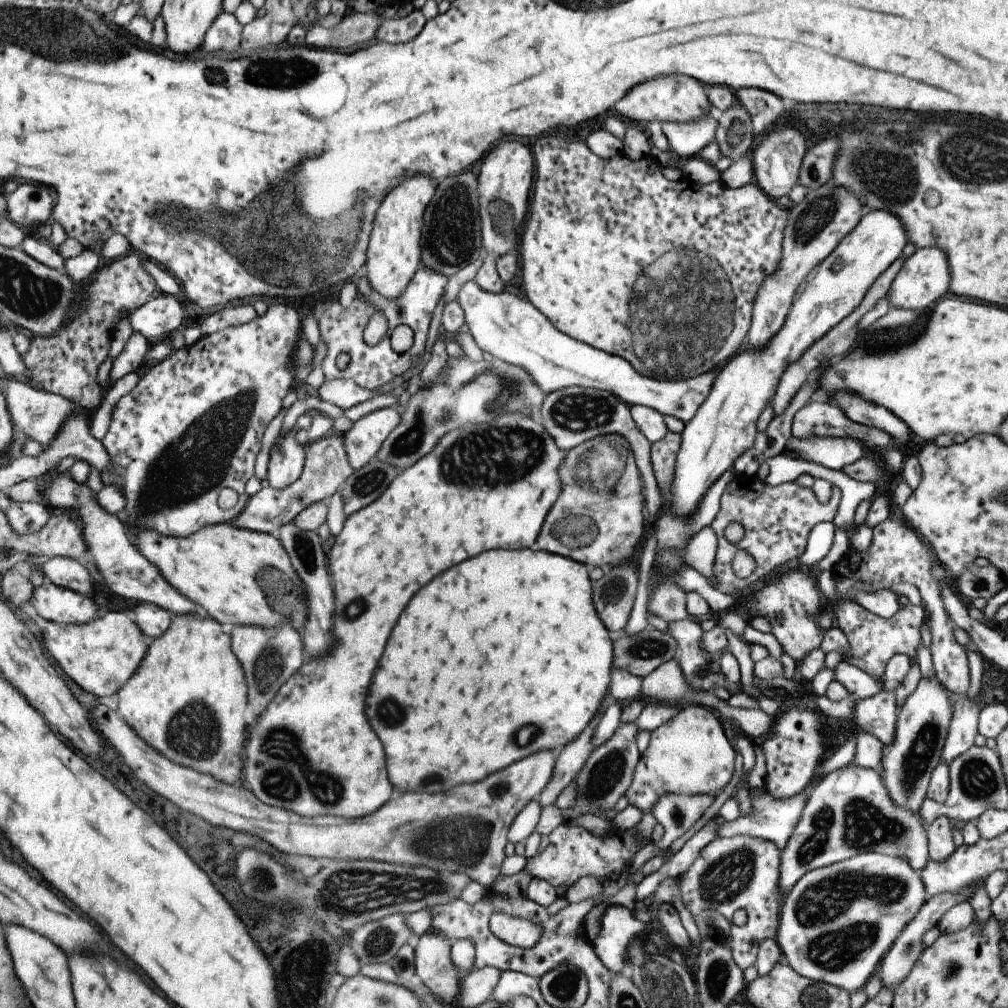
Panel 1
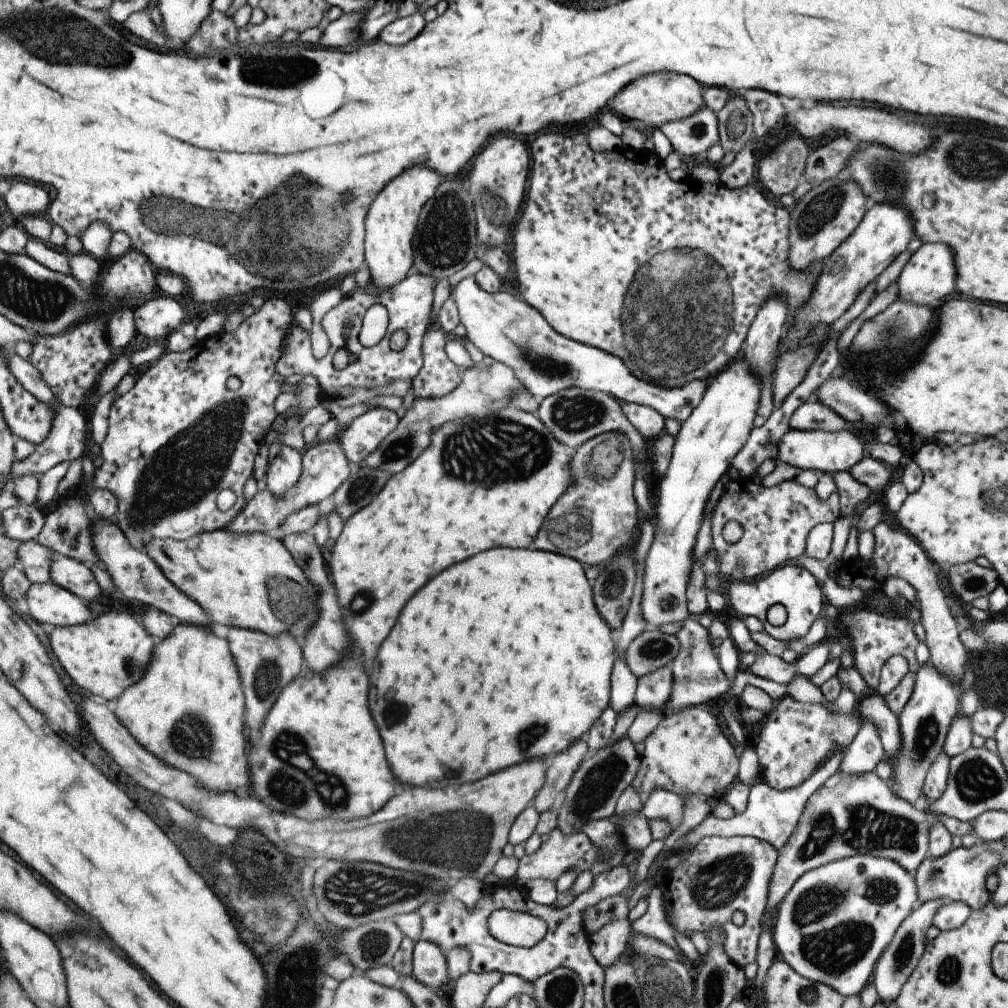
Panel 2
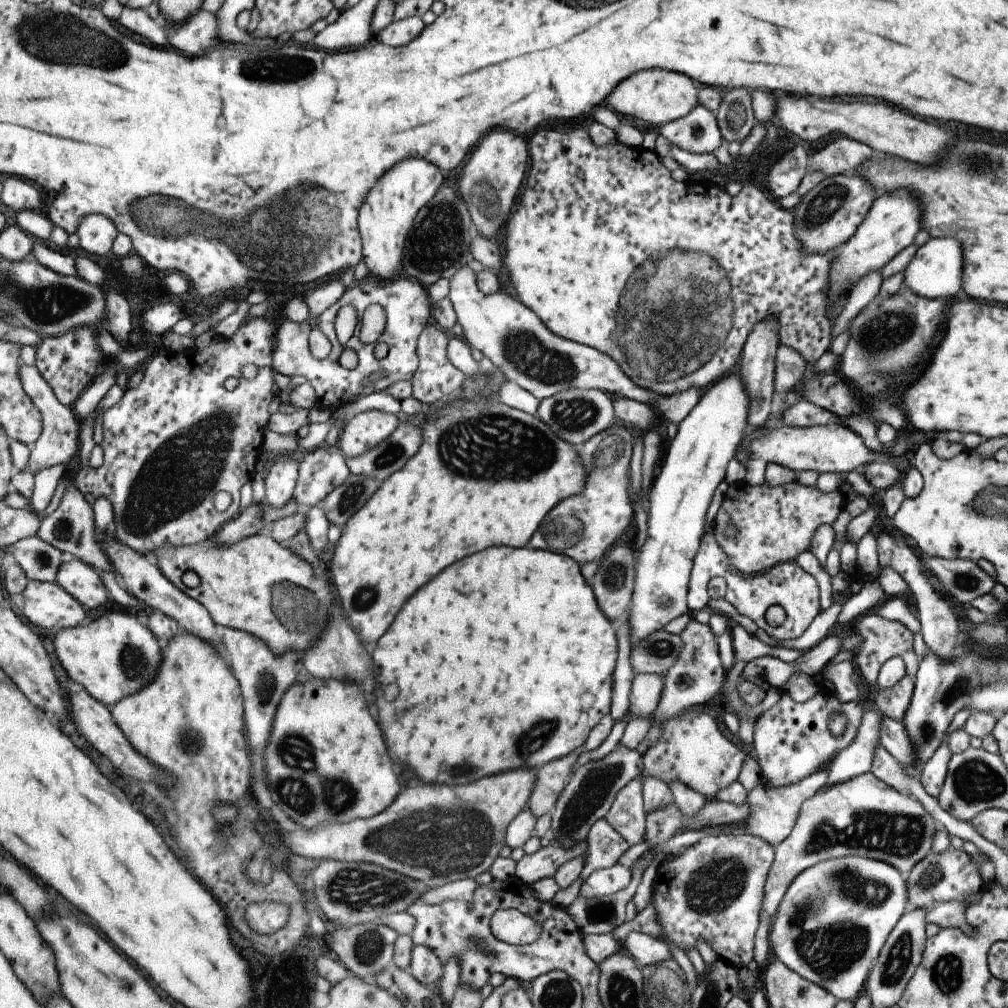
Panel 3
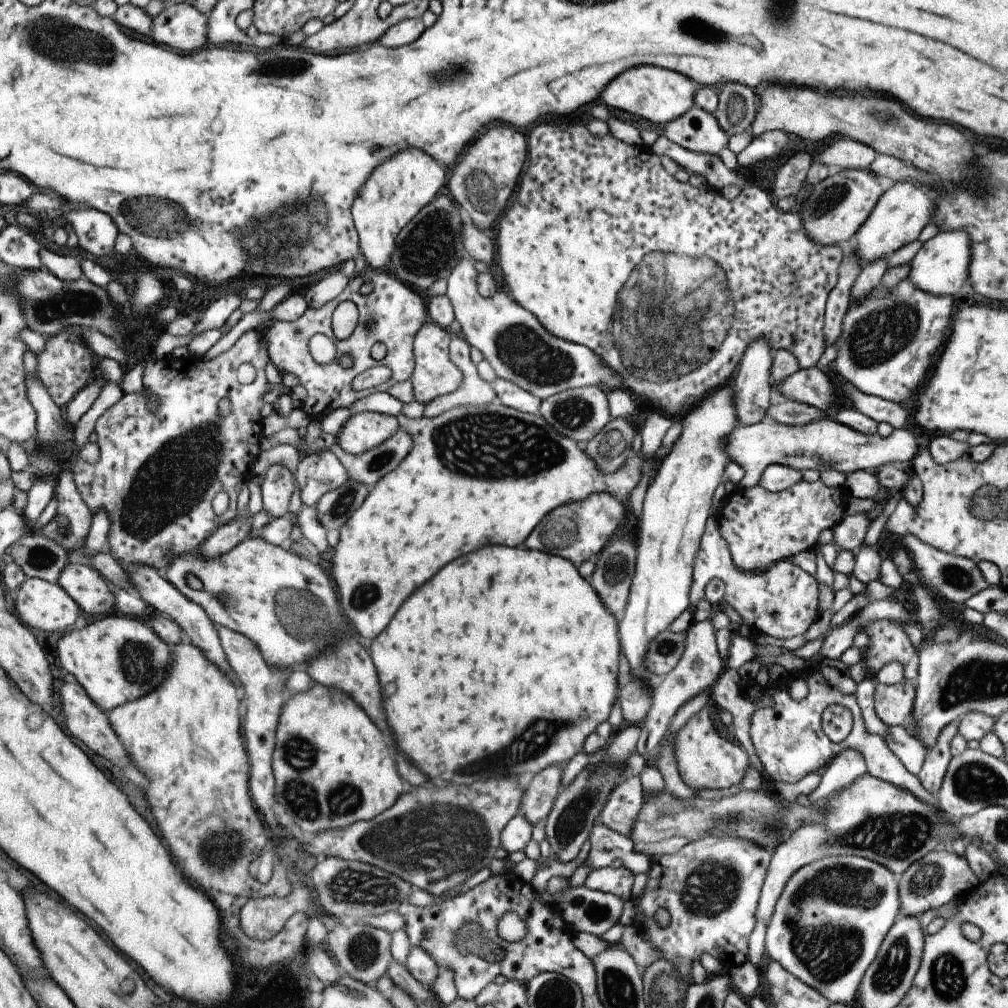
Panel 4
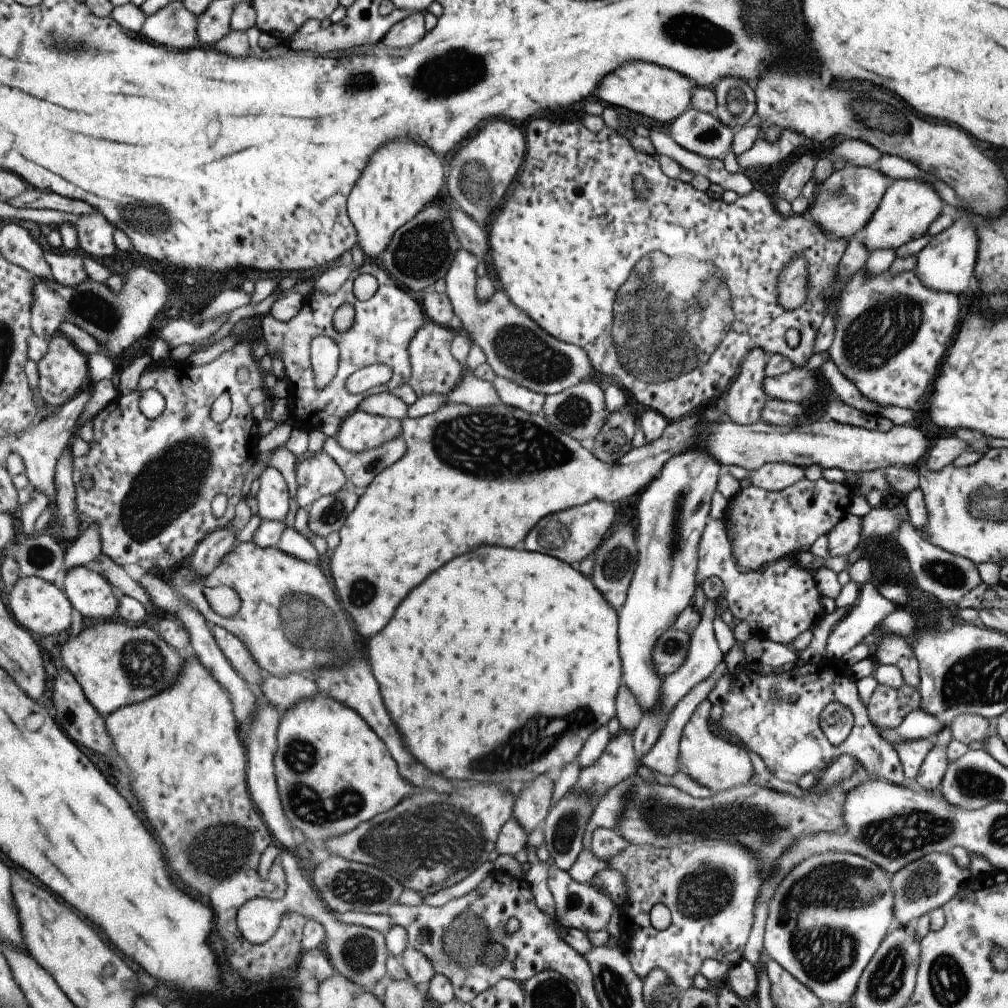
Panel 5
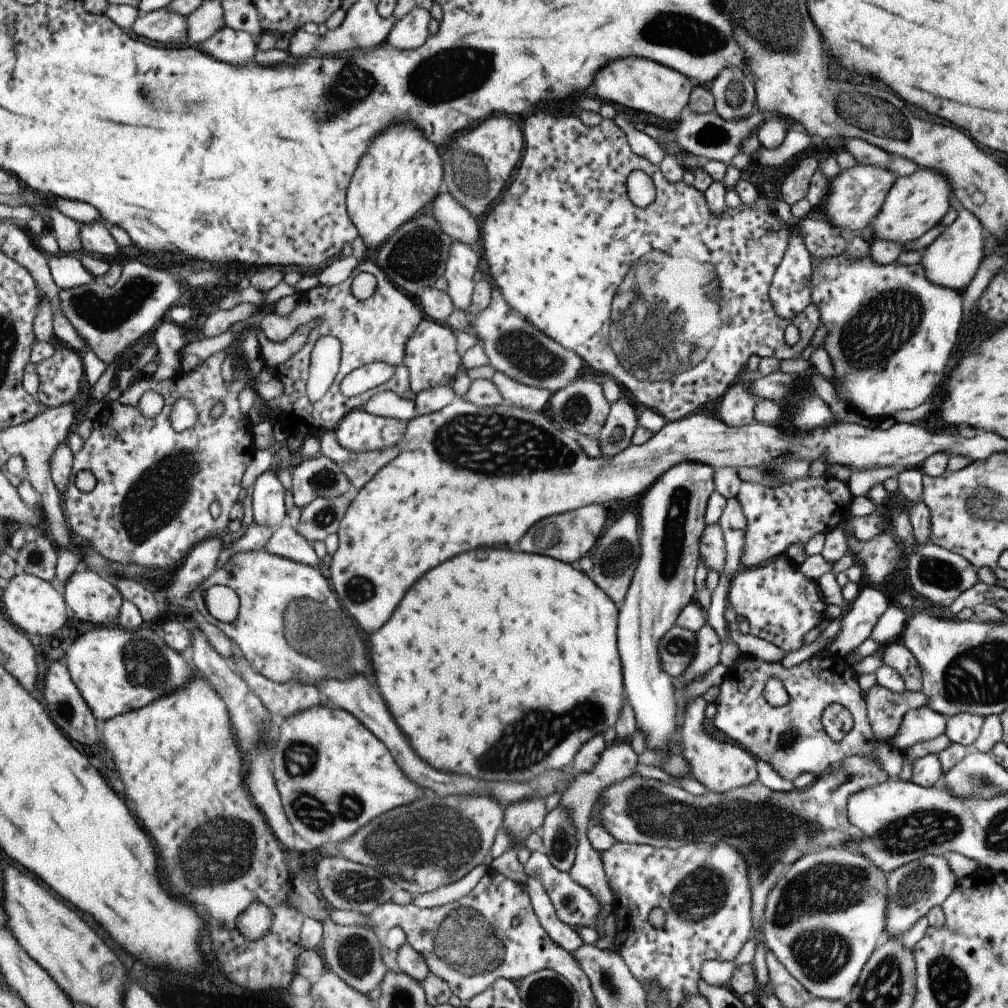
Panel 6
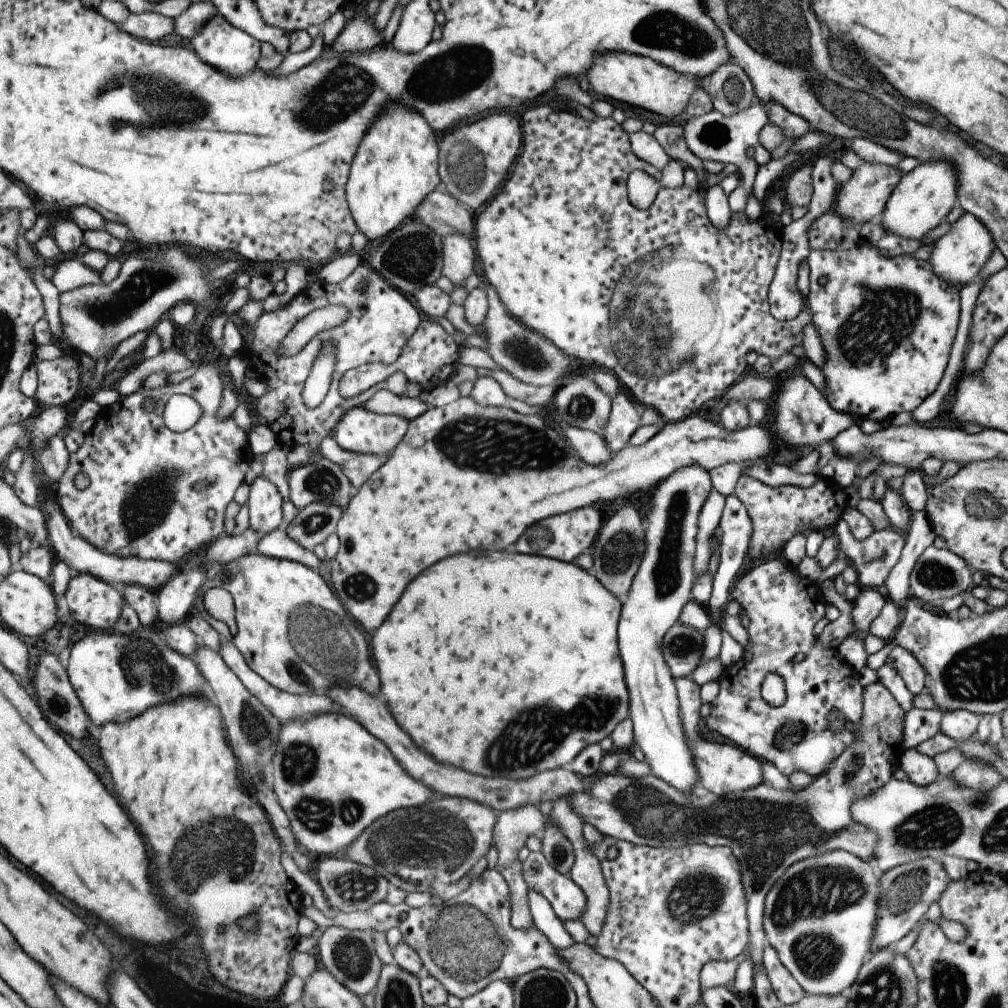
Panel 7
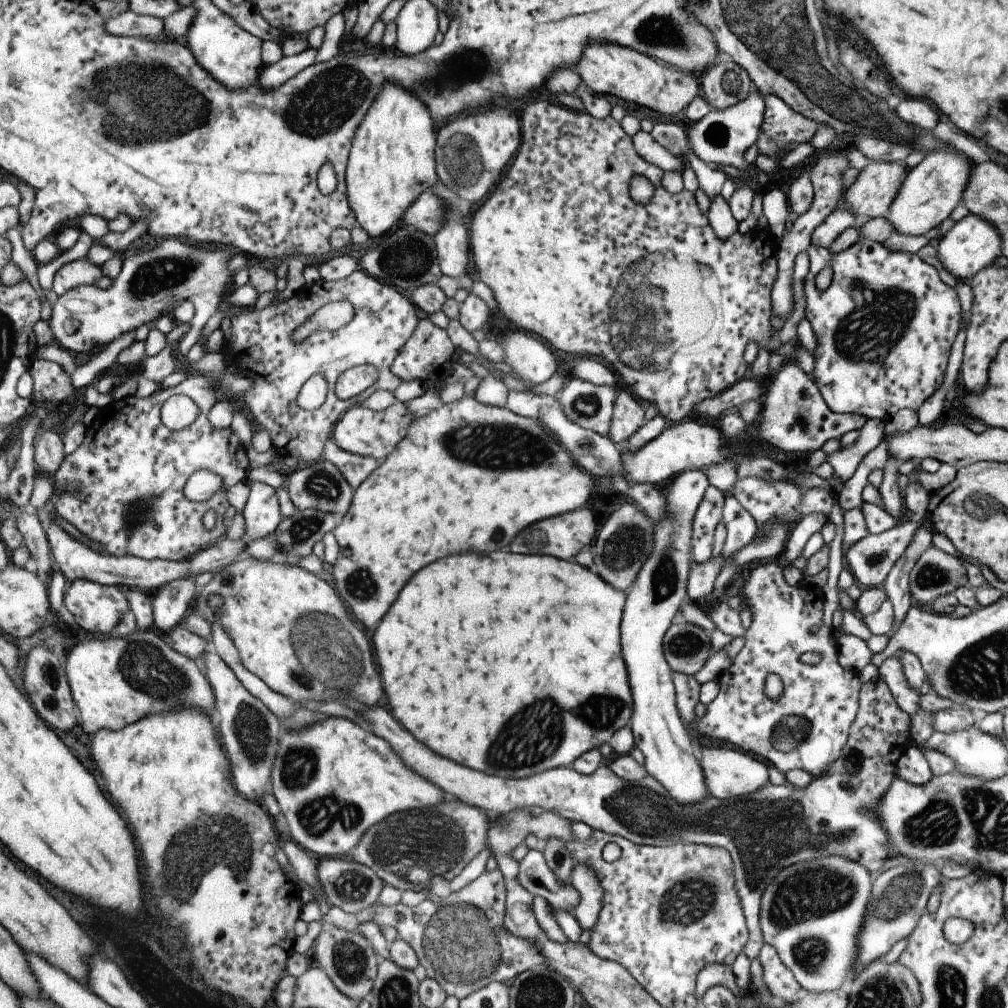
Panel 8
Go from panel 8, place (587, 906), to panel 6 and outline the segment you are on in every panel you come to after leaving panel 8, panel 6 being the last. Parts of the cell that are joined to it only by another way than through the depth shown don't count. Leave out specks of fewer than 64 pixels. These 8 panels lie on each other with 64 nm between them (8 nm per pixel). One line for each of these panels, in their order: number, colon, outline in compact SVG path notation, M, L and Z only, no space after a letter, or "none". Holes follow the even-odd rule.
6: M615 740L611 746L607 746L607 748L603 750L601 758L597 760L597 764L595 764L589 772L573 774L573 780L571 780L571 784L565 788L565 792L563 792L563 796L561 796L561 802L559 802L561 808L565 808L565 810L571 812L573 824L575 824L575 828L577 828L577 840L579 840L579 842L577 842L577 856L575 856L577 870L571 872L571 880L575 880L575 882L581 884L583 888L587 888L587 890L591 892L591 896L597 898L599 904L603 906L603 908L601 908L601 914L597 916L597 926L595 926L595 932L599 934L599 938L603 938L601 926L603 926L605 918L611 914L615 898L613 898L609 880L607 880L605 870L603 870L603 860L601 860L601 856L591 848L591 844L589 844L589 840L587 840L589 818L591 818L591 810L593 810L593 806L599 802L601 794L603 794L609 786L615 786L615 784L623 782L625 778L631 778L631 776L635 774L637 764L639 764L639 758L637 758L637 754L633 752L631 744L629 744L629 742L619 742L619 740ZM527 798L525 802L517 802L513 806L507 806L507 816L505 816L505 826L511 834L515 834L515 846L503 854L501 858L493 860L491 870L505 874L507 878L519 882L521 886L527 884L529 872L527 868L519 862L519 850L525 848L525 840L535 834L543 832L545 826L545 798Z
7: M559 798L555 802L555 806L553 806L553 810L551 810L549 816L545 816L535 804L521 806L521 808L507 810L507 812L499 814L499 822L497 822L497 830L495 830L495 846L497 846L497 852L499 852L499 860L497 860L497 866L495 868L505 874L507 882L513 888L513 926L517 930L531 930L535 926L533 910L529 906L529 888L531 886L525 880L525 864L523 864L523 860L519 860L519 852L525 846L525 842L529 842L531 836L541 836L543 838L545 824L549 820L553 820L563 830L563 834L567 836L567 840L575 848L577 870L573 874L569 874L569 878L583 890L583 894L587 898L587 908L585 908L583 916L579 918L579 922L583 922L583 926L589 930L589 934L593 934L597 938L601 934L601 928L603 928L603 922L605 922L605 914L607 914L607 906L611 902L609 900L609 888L605 884L605 878L603 878L603 872L601 872L601 866L599 866L599 858L591 852L589 844L583 838L583 826L587 822L583 820L583 816L579 816L575 812L571 798Z

